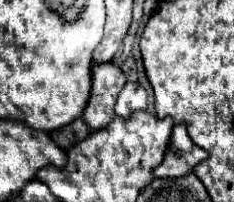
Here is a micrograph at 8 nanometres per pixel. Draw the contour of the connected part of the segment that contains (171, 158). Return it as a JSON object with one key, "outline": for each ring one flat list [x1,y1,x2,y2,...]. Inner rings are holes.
{"outline":[[176,124,172,134,170,134,170,144,168,150,164,154,164,160,160,166,154,168,154,176,156,178,178,178,178,176,186,176,194,170,194,166,202,160,206,160,208,154,206,150,202,150,200,146,196,146,188,132,186,132,186,124]]}

